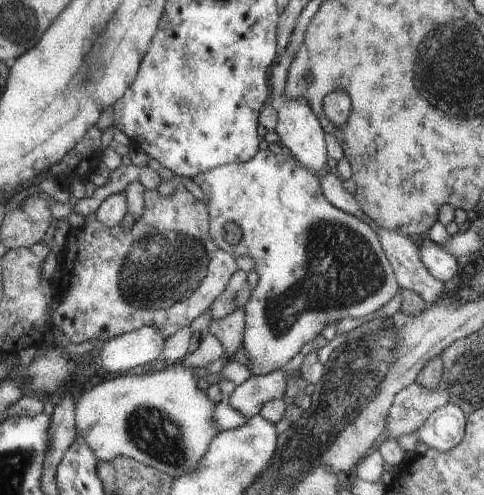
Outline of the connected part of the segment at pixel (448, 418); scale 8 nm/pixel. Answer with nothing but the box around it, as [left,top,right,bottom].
[413,402,466,452]

